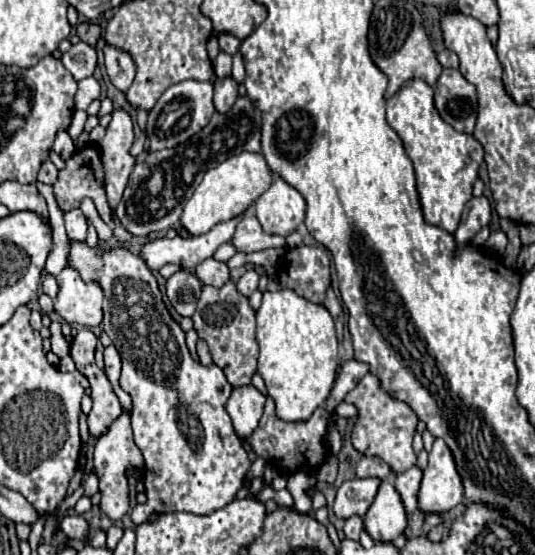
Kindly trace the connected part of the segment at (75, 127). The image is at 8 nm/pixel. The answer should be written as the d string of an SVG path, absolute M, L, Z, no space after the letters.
M76 111L76 113L74 113L72 123L70 123L70 127L68 127L68 133L70 133L70 137L74 137L74 141L76 141L76 139L78 139L78 135L82 133L84 123L86 123L86 117L88 117L88 113L86 113L86 111Z

